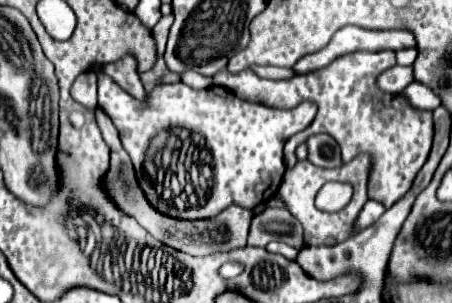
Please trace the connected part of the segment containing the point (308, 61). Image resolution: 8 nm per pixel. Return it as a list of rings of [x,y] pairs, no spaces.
[[[348,26],[330,40],[328,48],[314,52],[312,56],[304,56],[300,64],[296,64],[296,74],[308,74],[312,70],[320,70],[334,62],[336,58],[352,52],[382,52],[382,50],[402,50],[416,46],[416,40],[410,32],[404,30],[364,30],[356,26]]]

